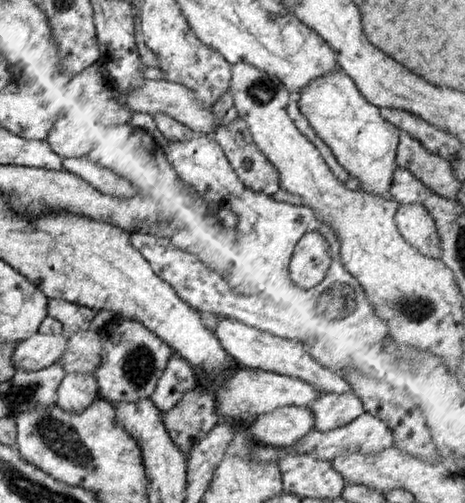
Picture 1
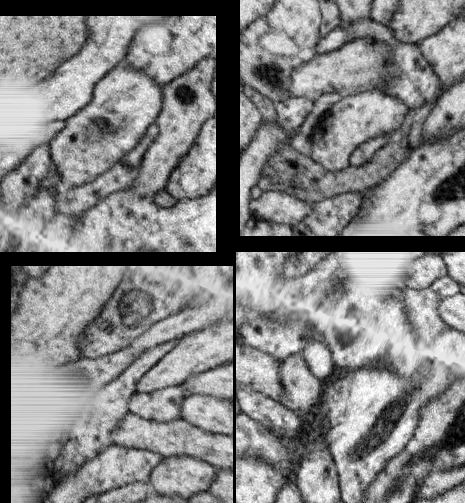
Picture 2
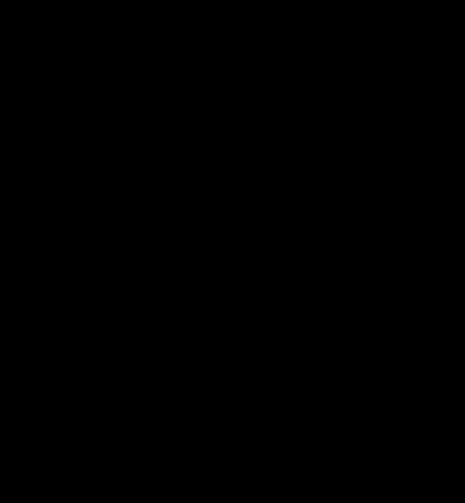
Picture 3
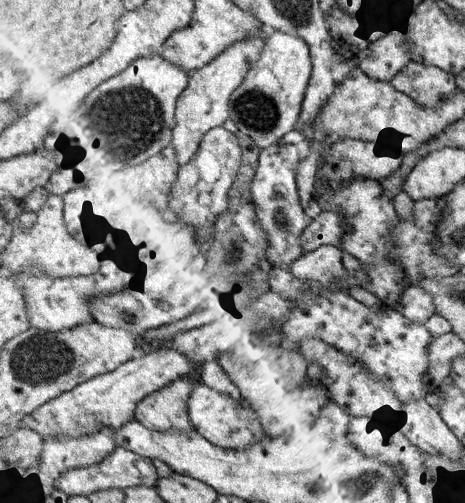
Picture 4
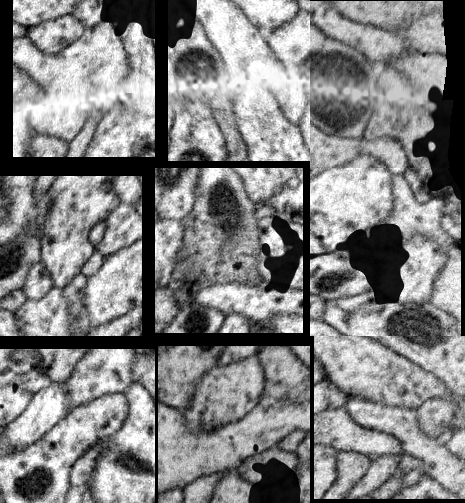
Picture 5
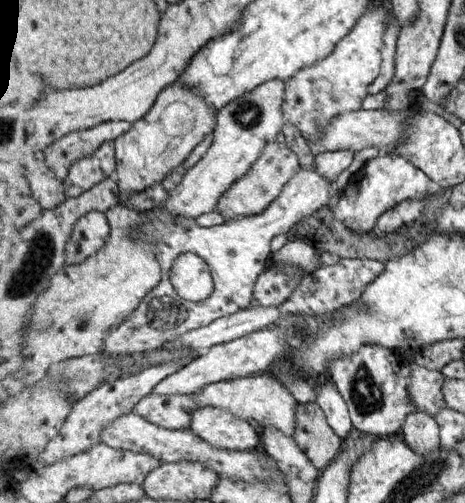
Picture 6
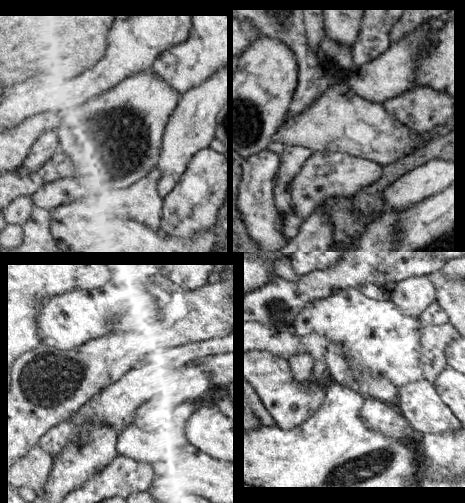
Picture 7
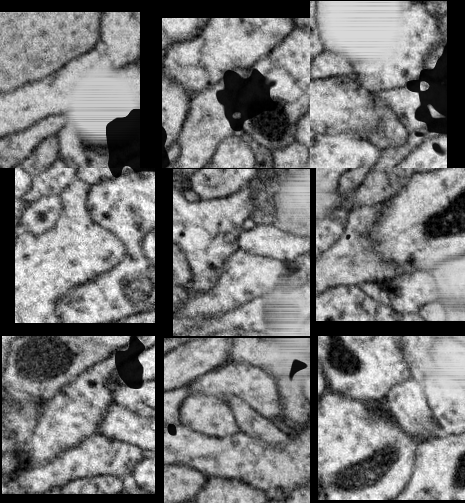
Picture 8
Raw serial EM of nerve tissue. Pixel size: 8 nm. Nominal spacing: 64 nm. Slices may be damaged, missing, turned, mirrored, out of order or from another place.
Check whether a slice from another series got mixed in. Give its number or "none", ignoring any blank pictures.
none

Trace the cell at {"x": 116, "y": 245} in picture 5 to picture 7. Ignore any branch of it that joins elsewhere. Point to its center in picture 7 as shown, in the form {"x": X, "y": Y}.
{"x": 306, "y": 258}

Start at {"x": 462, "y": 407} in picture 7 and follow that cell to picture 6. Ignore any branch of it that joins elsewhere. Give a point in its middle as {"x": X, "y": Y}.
{"x": 460, "y": 434}

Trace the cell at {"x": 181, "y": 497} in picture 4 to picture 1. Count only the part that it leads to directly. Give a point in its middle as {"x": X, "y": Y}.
{"x": 308, "y": 477}

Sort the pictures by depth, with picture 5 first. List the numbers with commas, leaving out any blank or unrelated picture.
5, 4, 7, 8, 2, 6, 1

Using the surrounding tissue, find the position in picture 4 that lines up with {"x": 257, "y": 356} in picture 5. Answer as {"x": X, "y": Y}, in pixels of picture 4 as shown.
{"x": 200, "y": 386}

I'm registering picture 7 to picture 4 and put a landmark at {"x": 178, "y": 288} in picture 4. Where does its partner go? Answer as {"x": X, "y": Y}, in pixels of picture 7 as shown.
{"x": 194, "y": 316}

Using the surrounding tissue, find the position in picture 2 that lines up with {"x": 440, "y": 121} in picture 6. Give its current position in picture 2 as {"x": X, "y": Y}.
{"x": 401, "y": 44}

